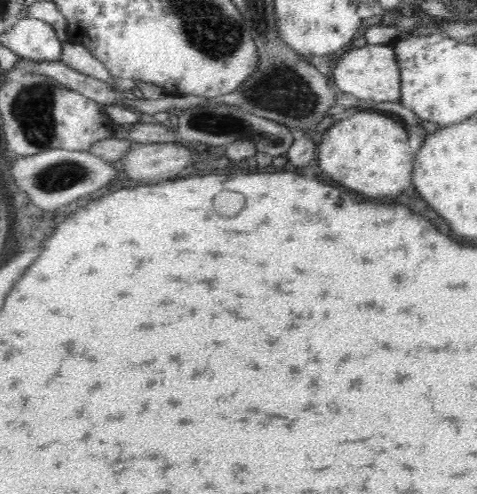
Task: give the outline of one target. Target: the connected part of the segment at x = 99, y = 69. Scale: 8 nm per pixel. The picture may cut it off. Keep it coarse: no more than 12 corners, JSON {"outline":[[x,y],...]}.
{"outline":[[62,41],[59,61],[112,85],[113,75],[83,45]]}

